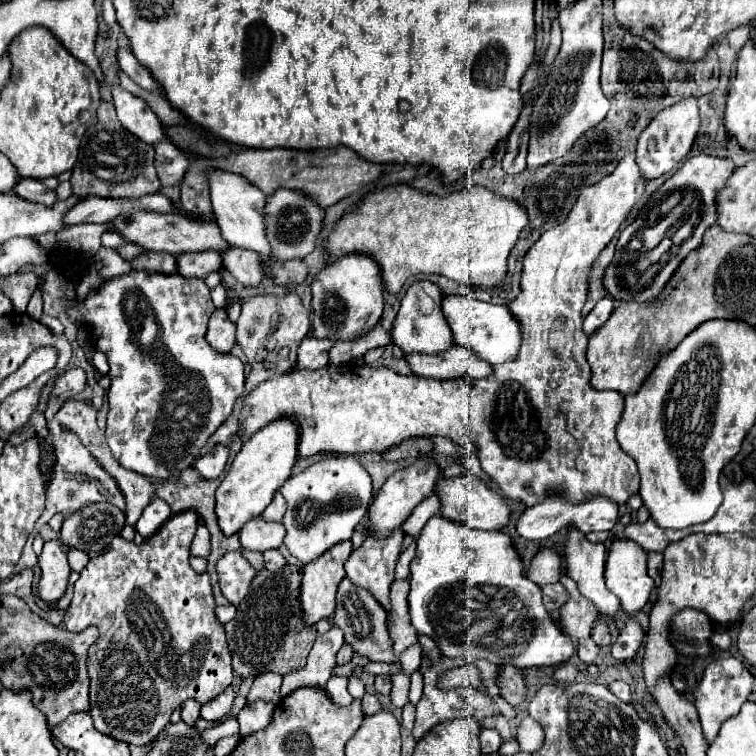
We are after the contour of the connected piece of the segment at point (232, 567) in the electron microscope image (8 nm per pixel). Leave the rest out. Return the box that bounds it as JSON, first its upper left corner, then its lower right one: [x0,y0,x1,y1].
[217,552,257,604]

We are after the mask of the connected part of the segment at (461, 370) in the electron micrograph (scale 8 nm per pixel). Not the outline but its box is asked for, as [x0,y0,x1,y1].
[405,344,491,378]

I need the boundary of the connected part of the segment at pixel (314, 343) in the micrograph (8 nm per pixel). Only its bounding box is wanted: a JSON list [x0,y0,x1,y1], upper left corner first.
[297,336,333,370]

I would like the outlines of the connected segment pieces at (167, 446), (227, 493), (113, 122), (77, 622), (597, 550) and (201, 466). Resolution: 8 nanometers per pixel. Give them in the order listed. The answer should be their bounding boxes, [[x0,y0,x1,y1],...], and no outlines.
[[65,270,243,480],[215,420,297,536],[69,102,159,198],[63,512,233,746],[565,530,619,620],[193,444,229,480]]

